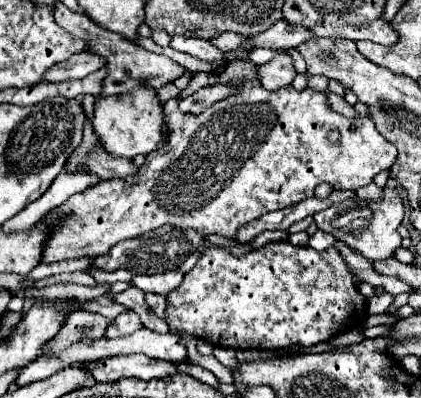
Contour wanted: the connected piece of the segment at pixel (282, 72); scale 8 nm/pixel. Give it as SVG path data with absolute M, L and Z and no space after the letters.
M279 53L269 63L265 63L265 65L259 67L261 85L267 91L279 91L279 89L291 85L291 81L295 79L295 75L297 75L297 69L293 65L291 53Z

